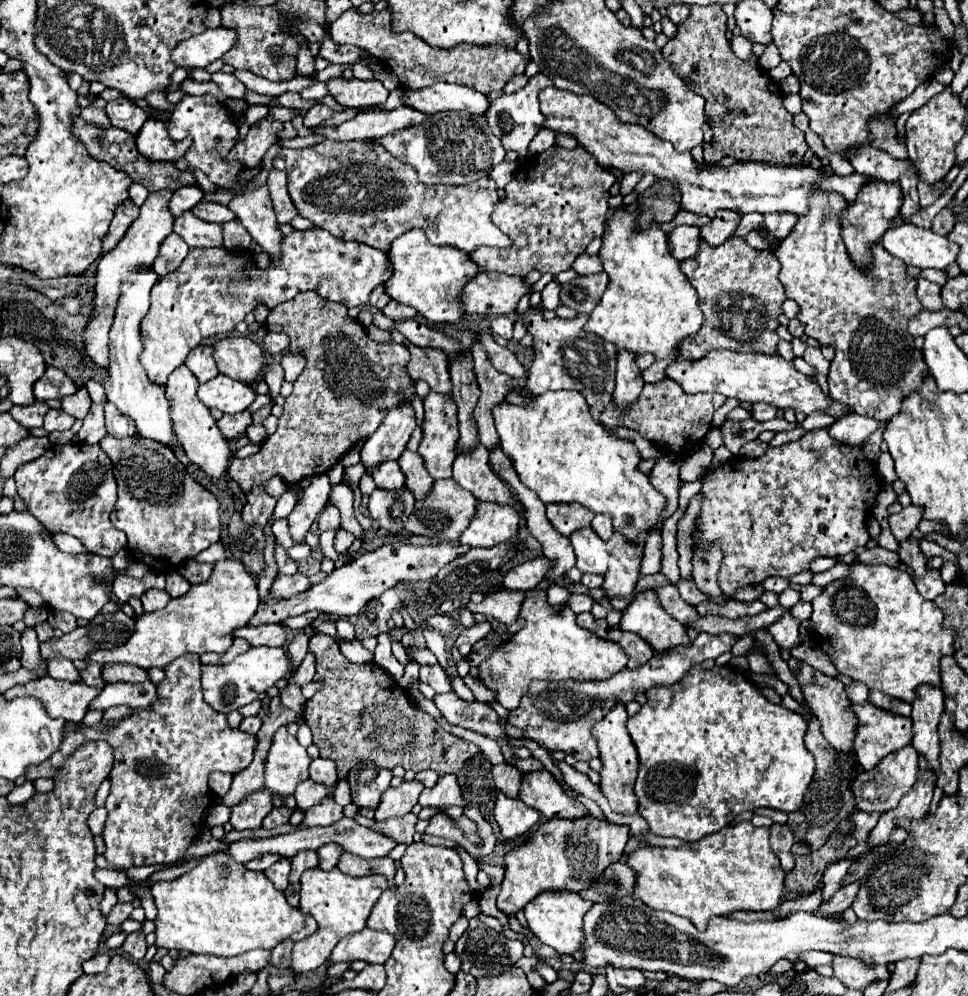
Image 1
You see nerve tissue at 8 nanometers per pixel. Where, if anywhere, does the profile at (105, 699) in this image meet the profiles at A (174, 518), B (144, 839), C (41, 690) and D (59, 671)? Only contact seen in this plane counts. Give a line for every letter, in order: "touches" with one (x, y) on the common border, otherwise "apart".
A: apart
B: touches (153, 705)
C: touches (94, 697)
D: apart

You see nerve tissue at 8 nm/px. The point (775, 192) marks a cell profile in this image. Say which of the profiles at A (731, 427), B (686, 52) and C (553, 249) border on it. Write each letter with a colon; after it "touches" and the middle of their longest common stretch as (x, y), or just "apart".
A: apart
B: touches (770, 163)
C: touches (593, 155)

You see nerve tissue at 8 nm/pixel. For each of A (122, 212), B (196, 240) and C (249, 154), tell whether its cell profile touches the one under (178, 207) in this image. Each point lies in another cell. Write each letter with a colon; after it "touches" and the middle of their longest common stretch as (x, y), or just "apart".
A: apart
B: touches (183, 213)
C: apart

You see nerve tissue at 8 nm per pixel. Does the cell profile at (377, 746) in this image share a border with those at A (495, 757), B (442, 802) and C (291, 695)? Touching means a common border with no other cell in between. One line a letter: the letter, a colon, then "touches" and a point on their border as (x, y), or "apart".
A: touches (460, 737)
B: touches (447, 773)
C: touches (303, 707)

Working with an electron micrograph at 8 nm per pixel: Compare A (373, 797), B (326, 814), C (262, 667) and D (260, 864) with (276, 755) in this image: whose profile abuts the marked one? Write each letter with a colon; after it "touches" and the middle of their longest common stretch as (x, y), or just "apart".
A: apart
B: apart
C: apart
D: apart

